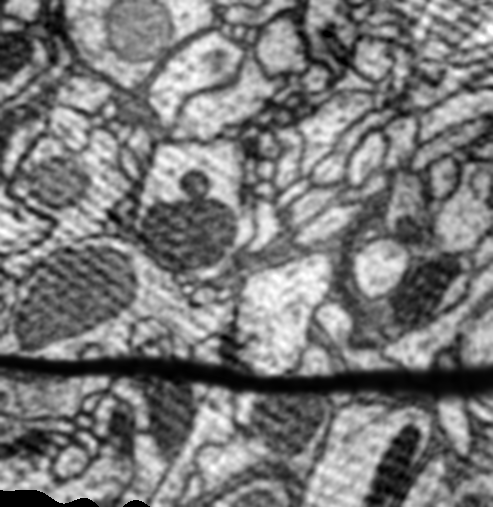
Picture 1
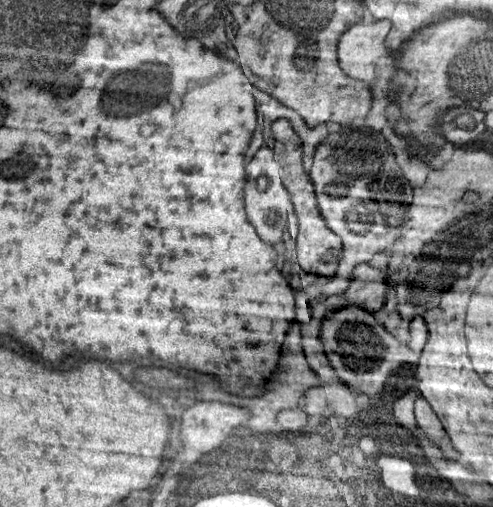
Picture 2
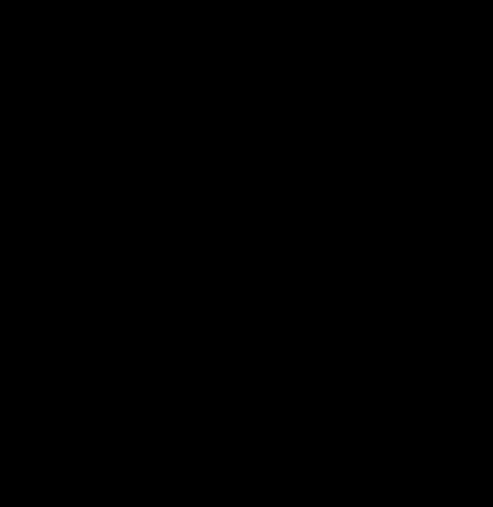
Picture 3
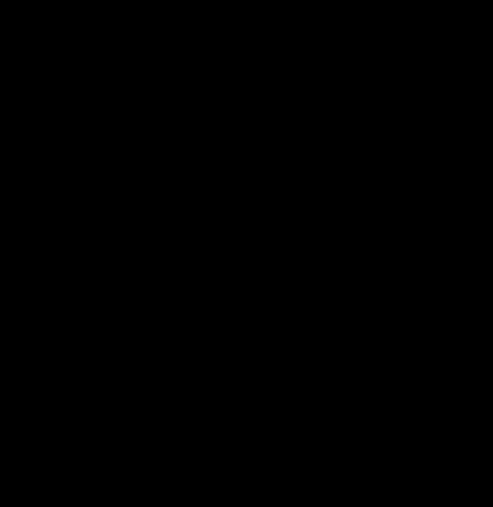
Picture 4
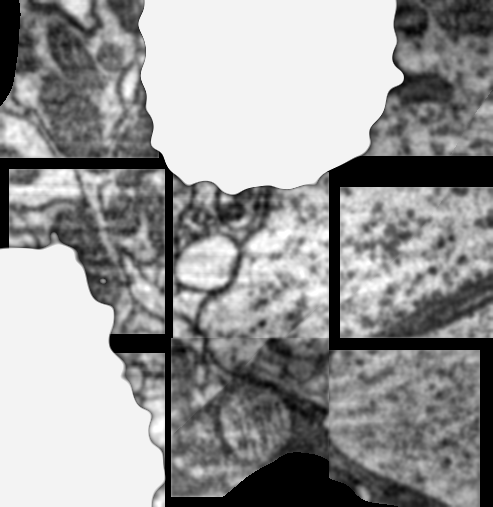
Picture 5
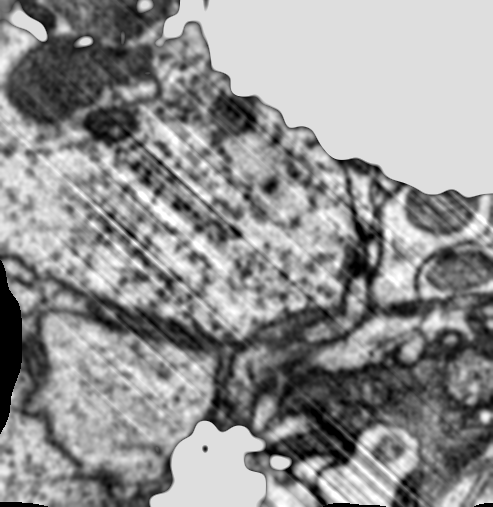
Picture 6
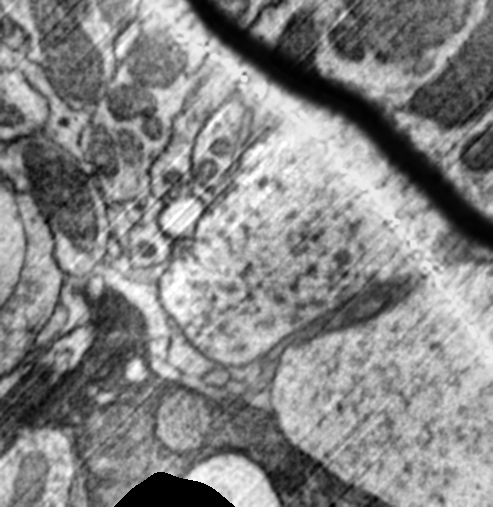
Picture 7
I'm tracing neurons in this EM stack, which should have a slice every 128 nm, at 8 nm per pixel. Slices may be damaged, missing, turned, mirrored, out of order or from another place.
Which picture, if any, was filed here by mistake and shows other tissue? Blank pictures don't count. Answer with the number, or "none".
1

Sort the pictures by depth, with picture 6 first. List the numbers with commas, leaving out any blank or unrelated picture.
6, 2, 7, 5

